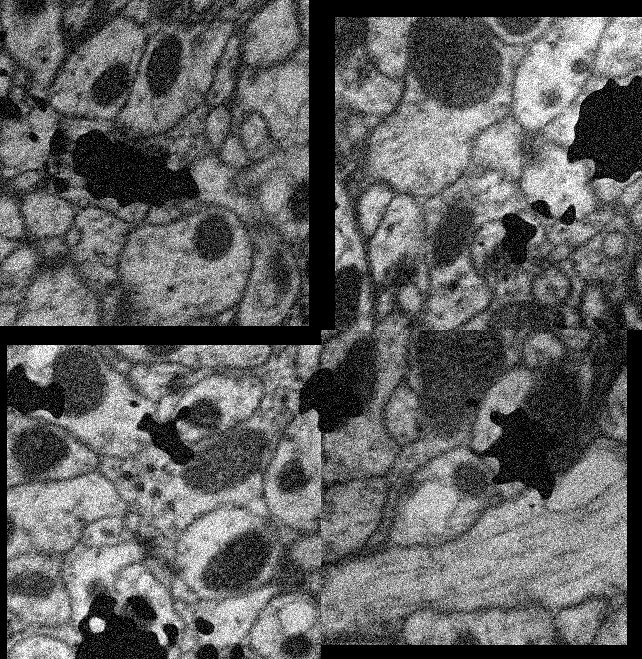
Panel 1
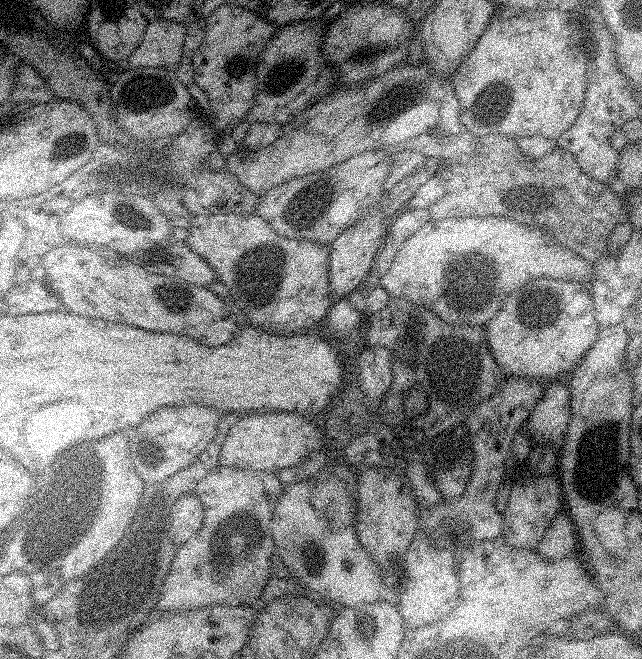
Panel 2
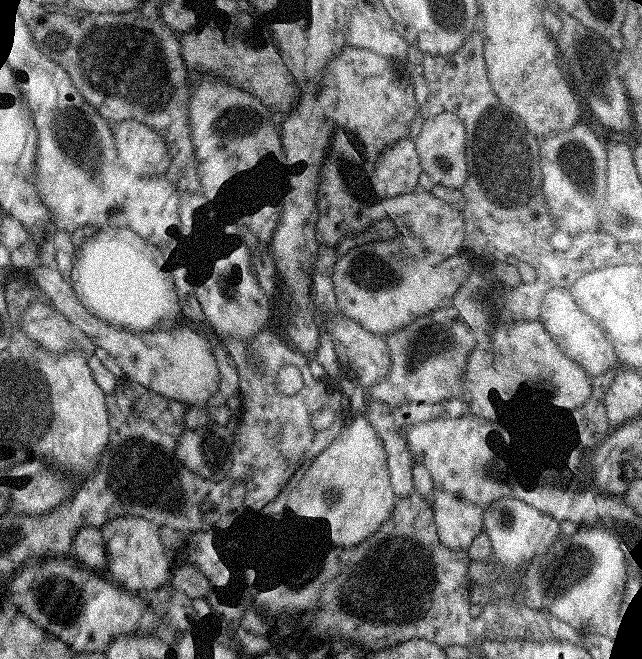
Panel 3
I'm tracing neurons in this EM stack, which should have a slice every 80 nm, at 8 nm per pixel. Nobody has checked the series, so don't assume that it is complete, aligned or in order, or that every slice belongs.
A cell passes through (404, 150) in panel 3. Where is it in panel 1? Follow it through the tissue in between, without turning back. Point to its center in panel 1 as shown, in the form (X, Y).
(156, 380)

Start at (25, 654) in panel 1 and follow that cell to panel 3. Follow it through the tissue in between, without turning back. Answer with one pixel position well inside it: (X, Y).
(628, 396)

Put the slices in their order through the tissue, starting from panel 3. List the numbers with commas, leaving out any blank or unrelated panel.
3, 1, 2

